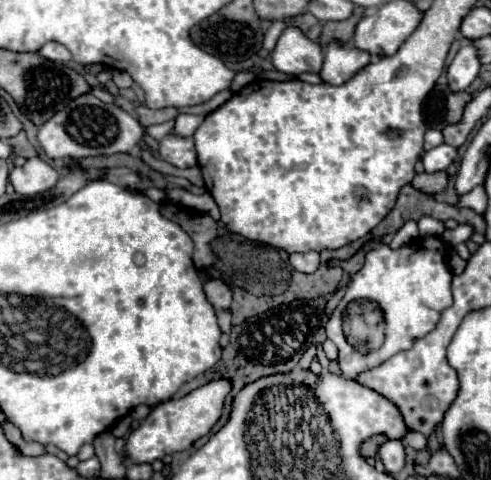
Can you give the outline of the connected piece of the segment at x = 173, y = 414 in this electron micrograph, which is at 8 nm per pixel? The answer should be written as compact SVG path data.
M219 379L187 393L181 399L169 399L165 403L159 403L157 407L153 407L149 417L143 419L143 423L135 431L131 431L131 435L127 437L123 455L127 455L131 463L153 463L155 459L161 459L163 455L189 449L199 437L207 435L211 427L217 423L217 419L221 417L223 401L229 389L231 389L231 383L227 379Z

